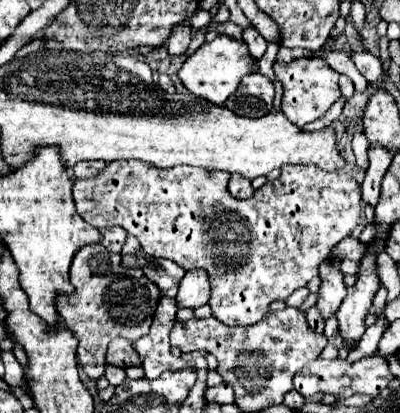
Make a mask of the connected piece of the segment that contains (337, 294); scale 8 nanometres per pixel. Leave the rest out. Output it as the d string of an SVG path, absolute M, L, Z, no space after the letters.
M333 257L325 259L319 267L319 277L321 277L321 287L319 287L319 297L317 297L317 309L321 313L321 319L327 321L331 315L337 313L337 307L347 295L347 287L343 283L343 273L333 263Z

